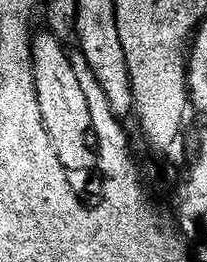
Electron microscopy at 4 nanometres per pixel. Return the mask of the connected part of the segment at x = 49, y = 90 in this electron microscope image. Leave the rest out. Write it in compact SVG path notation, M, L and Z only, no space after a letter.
M47 29L32 37L32 72L38 97L38 109L42 113L42 125L46 125L46 133L50 133L50 145L54 145L54 153L58 153L58 161L69 173L88 171L97 166L98 156L94 146L92 122L90 121L90 101L86 101L86 93L82 89L82 81L78 81L78 73L74 73L72 55L65 44L60 42Z

